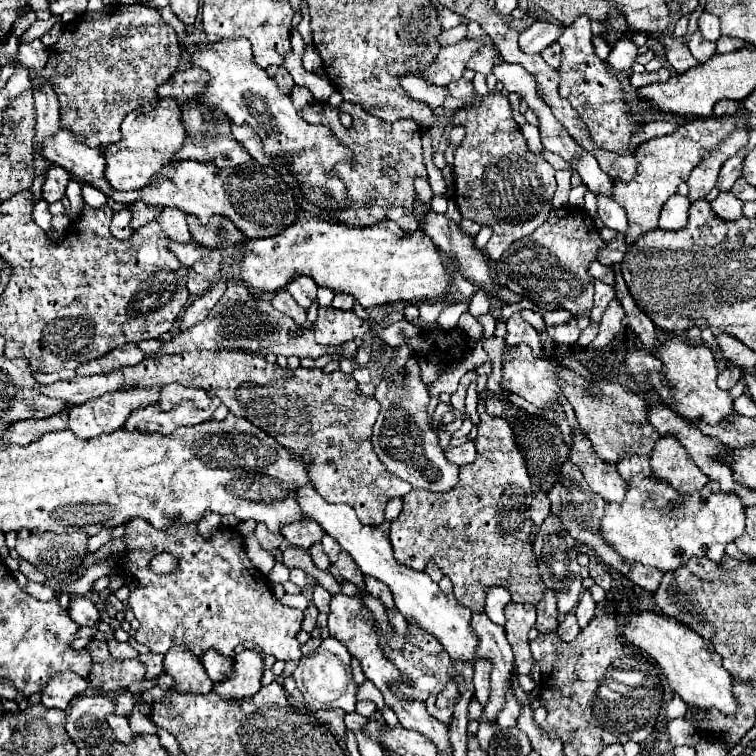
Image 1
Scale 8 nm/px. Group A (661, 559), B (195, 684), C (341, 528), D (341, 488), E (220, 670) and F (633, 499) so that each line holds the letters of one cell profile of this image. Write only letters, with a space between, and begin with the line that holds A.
A F
B
C
D
E

